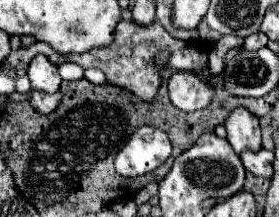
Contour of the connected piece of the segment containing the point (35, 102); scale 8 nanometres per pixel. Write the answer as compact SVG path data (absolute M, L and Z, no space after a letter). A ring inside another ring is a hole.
M30 91L30 93L28 93L28 103L30 103L38 113L42 113L42 115L52 113L52 111L60 105L60 99L62 99L60 91L54 93L54 95L42 93L42 91Z

